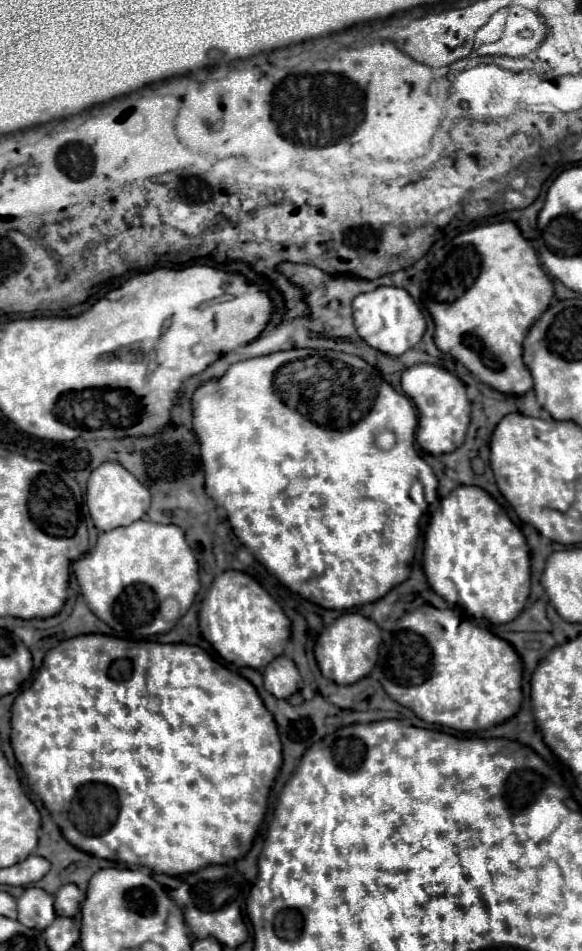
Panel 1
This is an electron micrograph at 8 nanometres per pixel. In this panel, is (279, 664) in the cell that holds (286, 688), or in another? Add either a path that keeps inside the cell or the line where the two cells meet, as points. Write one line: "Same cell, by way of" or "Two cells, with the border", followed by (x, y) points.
Same cell, by way of (284, 677)

